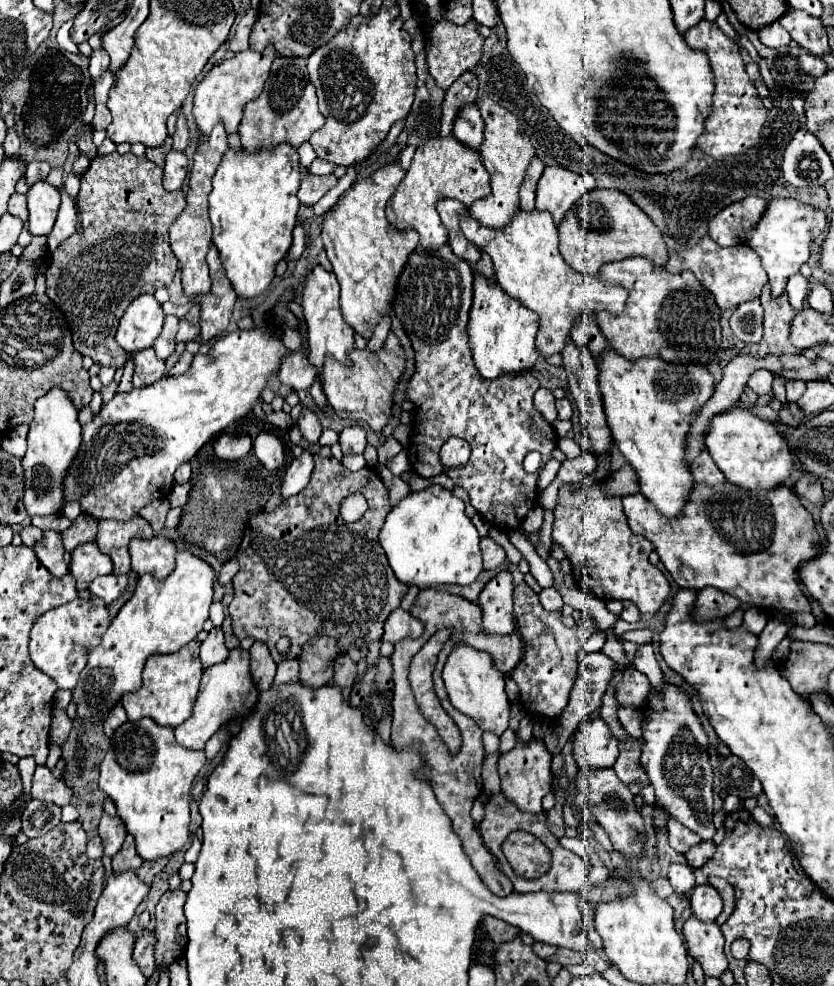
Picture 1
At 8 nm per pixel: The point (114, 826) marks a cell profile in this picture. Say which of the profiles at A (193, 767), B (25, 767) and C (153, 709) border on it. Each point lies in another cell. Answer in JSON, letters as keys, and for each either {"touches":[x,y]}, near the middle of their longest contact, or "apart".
{"A":{"touches":[124,823]},"B":"apart","C":"apart"}

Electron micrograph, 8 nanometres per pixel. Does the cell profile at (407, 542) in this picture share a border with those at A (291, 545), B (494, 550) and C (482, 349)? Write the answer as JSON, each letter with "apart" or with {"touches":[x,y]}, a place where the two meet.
{"A":{"touches":[385,552]},"B":{"touches":[481,554]},"C":"apart"}

